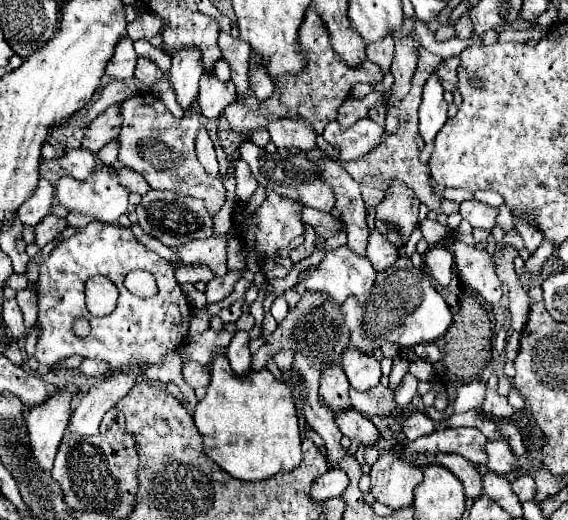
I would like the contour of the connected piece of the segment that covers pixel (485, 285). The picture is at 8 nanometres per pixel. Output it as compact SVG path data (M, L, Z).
M455 242L451 250L455 256L455 264L459 266L461 282L473 286L487 302L491 304L499 302L503 290L495 274L493 254L489 254L487 250L477 250L473 246L467 246L465 242Z

